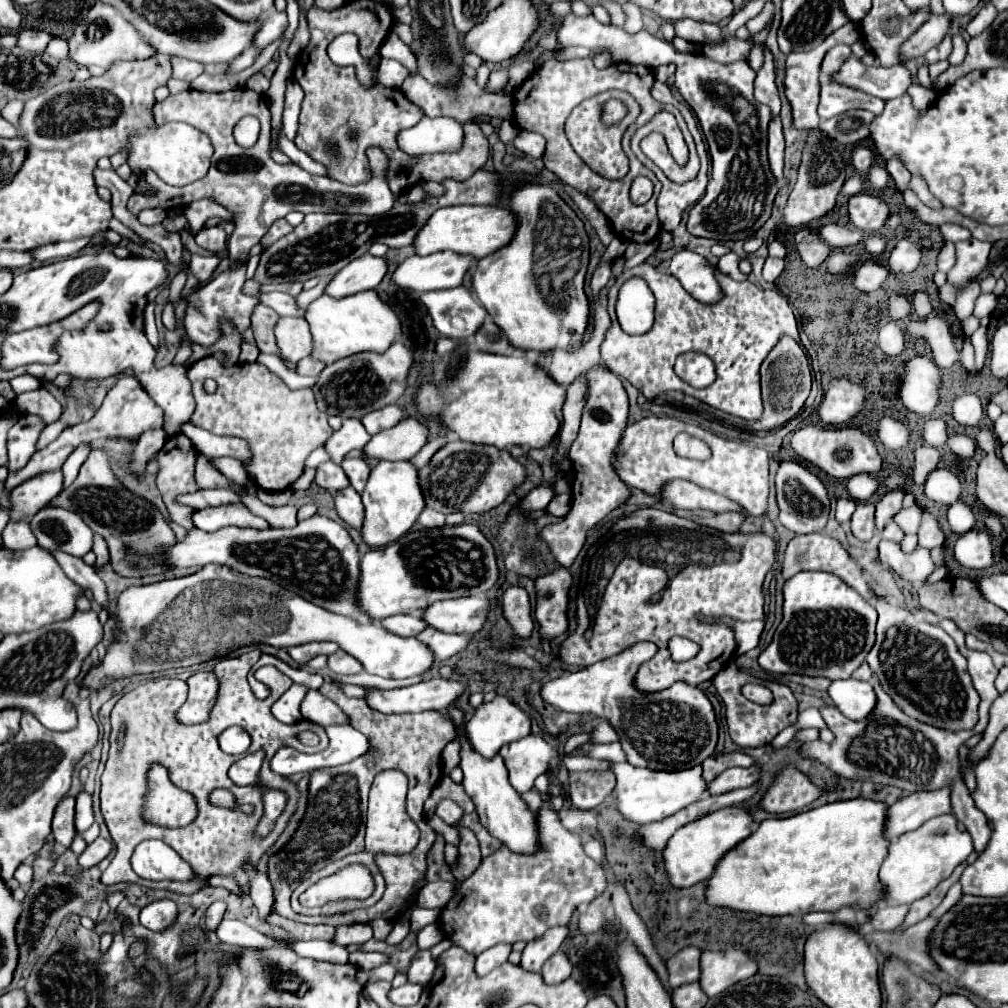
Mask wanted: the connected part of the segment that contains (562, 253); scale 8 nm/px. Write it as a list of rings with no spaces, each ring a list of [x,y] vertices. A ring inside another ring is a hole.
[[[527,183],[519,187],[509,207],[519,221],[517,233],[509,245],[477,261],[473,291],[515,349],[573,351],[581,345],[589,325],[589,299],[583,289],[589,237],[583,221],[549,185]]]

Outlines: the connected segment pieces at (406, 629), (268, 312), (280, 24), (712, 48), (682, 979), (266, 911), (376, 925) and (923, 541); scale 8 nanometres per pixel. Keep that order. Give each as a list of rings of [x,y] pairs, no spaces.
[[[391,615],[391,617],[383,619],[381,625],[385,629],[389,629],[391,633],[395,633],[395,635],[415,637],[415,635],[419,635],[427,627],[427,621],[423,621],[417,615]]]
[[[257,307],[251,315],[251,329],[253,329],[255,341],[257,341],[257,347],[261,353],[271,353],[271,355],[277,355],[279,359],[283,359],[279,353],[279,347],[275,343],[275,335],[273,335],[273,327],[277,325],[277,321],[279,321],[279,315],[273,309]]]
[[[269,11],[263,19],[263,25],[259,29],[259,33],[255,35],[253,45],[255,47],[267,47],[269,43],[273,43],[277,37],[283,35],[283,31],[287,29],[287,13],[279,13],[279,11]]]
[[[770,23],[763,31],[753,35],[752,38],[748,40],[739,40],[736,36],[731,36],[724,31],[723,41],[721,43],[704,45],[703,54],[722,64],[746,60],[750,50],[755,44],[765,43],[771,27],[772,23]]]
[[[685,947],[679,953],[675,953],[669,961],[667,961],[667,969],[669,969],[669,985],[675,989],[683,983],[691,983],[699,979],[699,959],[701,959],[703,949],[699,947]]]
[[[251,863],[245,865],[245,871],[247,871],[247,875],[249,875],[251,897],[253,897],[253,902],[258,910],[259,917],[262,920],[266,920],[272,912],[275,900],[273,895],[273,885],[271,885],[271,881],[269,881],[265,875],[257,873],[257,869],[255,869]]]
[[[377,919],[377,921],[373,921],[373,937],[377,941],[385,941],[385,937],[389,935],[391,929],[393,929],[393,921],[389,921],[389,919]]]
[[[923,511],[921,527],[919,527],[919,531],[917,531],[917,537],[919,537],[919,545],[923,545],[923,547],[927,547],[927,549],[939,547],[939,545],[943,545],[943,541],[945,541],[945,533],[941,531],[939,521],[937,521],[929,511]]]

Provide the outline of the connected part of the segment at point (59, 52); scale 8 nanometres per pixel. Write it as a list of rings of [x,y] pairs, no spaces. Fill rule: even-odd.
[[[55,39],[55,41],[51,41],[51,45],[47,47],[47,53],[51,55],[51,57],[57,57],[57,59],[67,59],[67,55],[69,55],[69,45],[67,45],[67,41],[63,41],[63,39]]]

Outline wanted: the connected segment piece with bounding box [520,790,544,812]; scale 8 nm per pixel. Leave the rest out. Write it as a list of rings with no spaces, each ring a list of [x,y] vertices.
[[[531,790],[527,793],[521,794],[520,796],[533,812],[537,812],[544,804],[543,799],[536,791]]]

